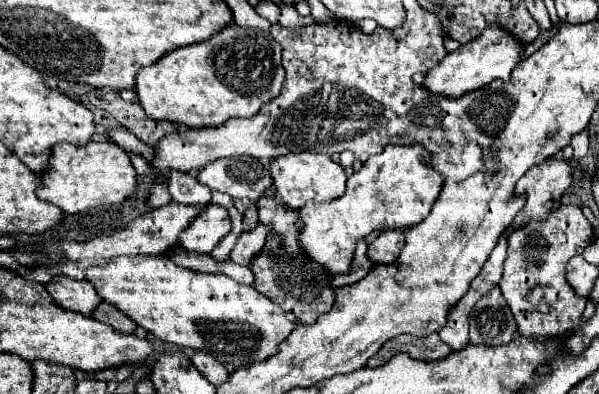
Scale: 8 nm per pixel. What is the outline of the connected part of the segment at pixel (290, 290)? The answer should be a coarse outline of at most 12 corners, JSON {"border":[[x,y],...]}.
{"border":[[257,201],[273,225],[253,259],[253,287],[299,323],[327,313],[329,275],[303,257],[293,209]]}

